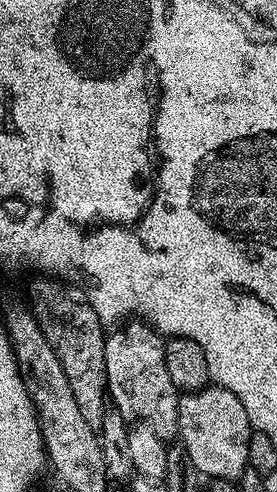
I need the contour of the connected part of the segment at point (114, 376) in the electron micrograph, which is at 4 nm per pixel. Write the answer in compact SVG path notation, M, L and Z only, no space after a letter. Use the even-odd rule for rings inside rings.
M132 318L113 327L105 335L104 341L108 394L111 403L116 403L113 404L115 411L122 413L125 418L150 426L150 430L154 430L154 434L158 434L158 438L165 442L175 441L180 430L178 406L181 393L177 392L174 382L170 382L164 357L165 341L161 333L151 323Z

